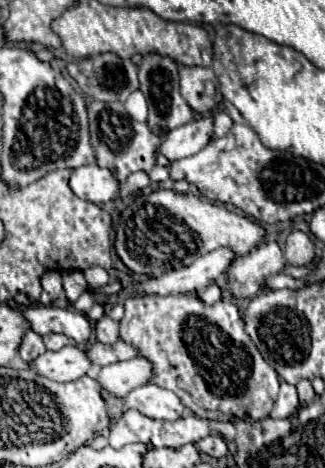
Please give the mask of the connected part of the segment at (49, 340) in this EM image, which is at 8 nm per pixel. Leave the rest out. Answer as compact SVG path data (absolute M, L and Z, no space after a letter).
M46 334L44 336L44 344L48 350L60 350L62 346L68 346L68 344L74 344L72 338L64 336L64 334Z

